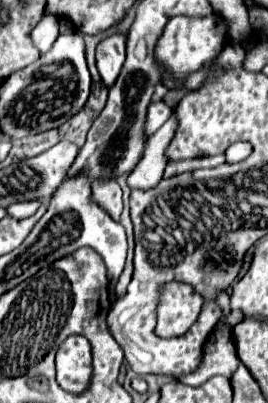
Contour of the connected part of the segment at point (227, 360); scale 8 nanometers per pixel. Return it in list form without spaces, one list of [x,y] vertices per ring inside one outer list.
[[[230,310],[224,324],[212,332],[210,340],[206,340],[206,346],[202,348],[204,350],[202,352],[202,366],[198,366],[198,370],[194,370],[194,374],[180,378],[182,384],[198,386],[216,374],[226,376],[226,378],[230,378],[234,374],[234,370],[240,364],[240,358],[236,354],[232,330],[236,324],[242,322],[242,318],[244,316],[240,310]]]

